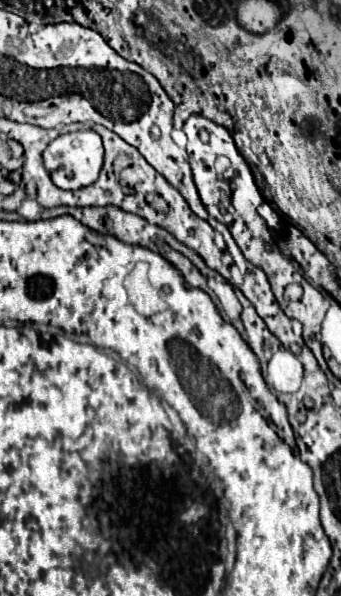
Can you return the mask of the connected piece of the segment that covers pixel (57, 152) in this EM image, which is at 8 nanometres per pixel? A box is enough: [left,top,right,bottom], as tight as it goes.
[44,129,104,189]

